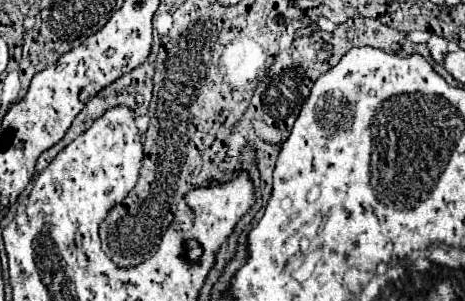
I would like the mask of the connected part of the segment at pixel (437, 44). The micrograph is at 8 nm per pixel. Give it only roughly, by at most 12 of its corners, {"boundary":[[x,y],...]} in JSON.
{"boundary":[[431,35],[427,47],[437,63],[447,55],[447,39]]}

